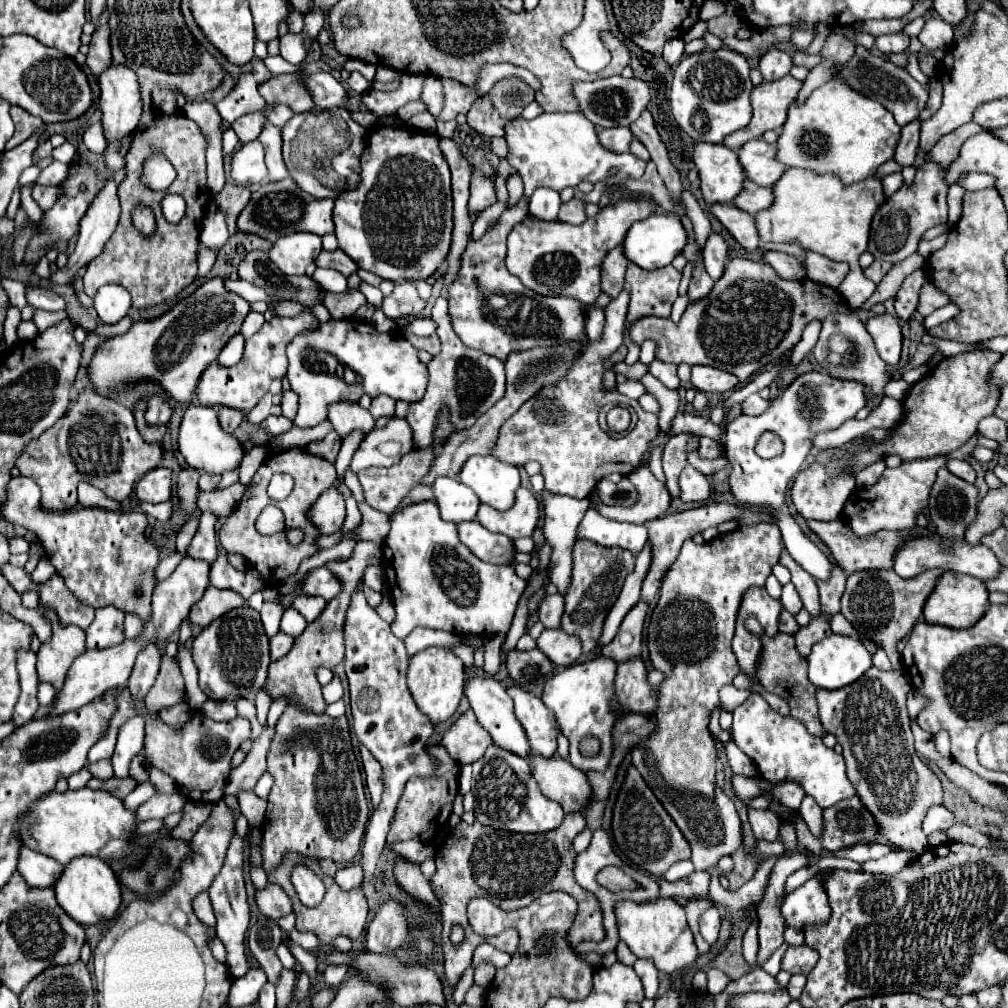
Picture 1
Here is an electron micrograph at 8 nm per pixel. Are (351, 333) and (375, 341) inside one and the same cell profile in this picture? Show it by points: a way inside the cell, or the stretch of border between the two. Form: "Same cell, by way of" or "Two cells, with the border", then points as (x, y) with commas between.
Same cell, by way of (363, 341)

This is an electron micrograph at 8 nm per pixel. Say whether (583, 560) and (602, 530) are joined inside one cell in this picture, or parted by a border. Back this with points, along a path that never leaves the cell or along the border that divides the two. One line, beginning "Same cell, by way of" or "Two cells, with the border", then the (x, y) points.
Two cells, with the border (577, 540), (591, 540), (596, 544), (607, 547), (619, 546), (620, 548), (630, 550), (630, 552), (632, 552), (633, 555), (635, 555)

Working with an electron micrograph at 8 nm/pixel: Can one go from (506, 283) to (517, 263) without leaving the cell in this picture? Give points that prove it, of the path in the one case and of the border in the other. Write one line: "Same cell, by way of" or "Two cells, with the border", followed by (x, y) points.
Two cells, with the border (519, 224), (514, 226), (507, 239), (506, 268), (510, 274), (517, 276), (526, 288), (530, 288), (531, 291), (545, 296)

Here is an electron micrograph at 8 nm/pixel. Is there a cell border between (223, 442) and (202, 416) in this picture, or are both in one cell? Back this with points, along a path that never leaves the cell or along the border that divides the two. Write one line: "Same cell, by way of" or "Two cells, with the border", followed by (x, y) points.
Same cell, by way of (209, 430)

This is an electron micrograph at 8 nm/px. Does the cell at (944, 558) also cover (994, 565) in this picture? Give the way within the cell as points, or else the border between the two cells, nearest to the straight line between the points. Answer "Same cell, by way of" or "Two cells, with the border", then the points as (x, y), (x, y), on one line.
Same cell, by way of (969, 561)

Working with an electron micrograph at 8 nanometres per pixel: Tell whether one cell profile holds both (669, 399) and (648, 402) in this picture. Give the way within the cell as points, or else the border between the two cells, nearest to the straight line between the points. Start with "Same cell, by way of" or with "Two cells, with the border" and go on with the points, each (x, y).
Two cells, with the border (647, 392), (654, 396), (654, 398), (656, 398), (656, 400), (658, 400), (658, 402), (660, 403), (661, 410), (658, 416)

